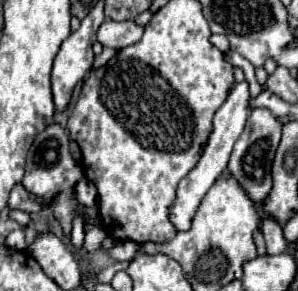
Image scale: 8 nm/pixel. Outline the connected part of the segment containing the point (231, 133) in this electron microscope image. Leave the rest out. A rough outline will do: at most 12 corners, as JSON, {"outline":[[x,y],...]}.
{"outline":[[248,83],[214,115],[198,165],[178,185],[172,223],[190,229],[250,115]]}

